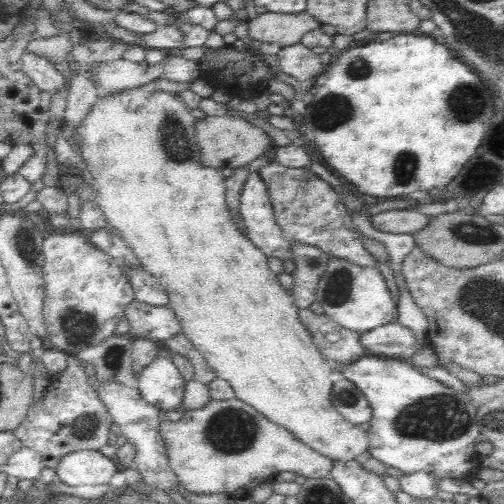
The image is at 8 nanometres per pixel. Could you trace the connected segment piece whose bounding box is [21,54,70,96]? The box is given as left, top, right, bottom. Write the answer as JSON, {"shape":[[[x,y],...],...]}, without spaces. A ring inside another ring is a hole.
{"shape":[[[23,54],[21,70],[29,75],[38,89],[50,93],[50,96],[61,90],[69,93],[70,81],[66,80],[66,77],[47,58],[41,58],[40,55]]]}

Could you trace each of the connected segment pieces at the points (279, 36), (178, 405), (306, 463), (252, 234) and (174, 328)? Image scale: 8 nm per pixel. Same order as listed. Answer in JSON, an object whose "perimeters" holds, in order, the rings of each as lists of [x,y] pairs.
{"perimeters":[[[[305,10],[296,14],[266,11],[248,21],[248,36],[250,40],[290,47],[300,43],[308,32],[322,28],[322,25]]],[[[155,357],[136,385],[145,402],[159,411],[183,411],[186,381],[170,357]]],[[[236,399],[228,402],[211,400],[206,408],[184,411],[184,416],[177,422],[162,422],[160,433],[172,471],[176,473],[181,486],[194,494],[226,492],[237,499],[246,499],[258,482],[267,481],[279,472],[292,472],[306,479],[326,479],[334,470],[332,460],[300,442],[286,428],[266,420],[248,404]]],[[[250,171],[240,190],[239,211],[247,226],[247,237],[267,257],[290,259],[289,238],[274,220],[272,203],[264,179],[259,171]]],[[[134,299],[124,306],[124,317],[129,324],[127,335],[132,338],[161,343],[180,332],[178,319],[168,306],[152,306]]]]}

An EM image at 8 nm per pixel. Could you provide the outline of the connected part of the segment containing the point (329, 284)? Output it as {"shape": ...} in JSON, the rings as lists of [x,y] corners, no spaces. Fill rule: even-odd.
{"shape":[[[332,256],[324,276],[318,283],[315,302],[323,308],[323,314],[330,320],[354,332],[364,333],[384,324],[398,322],[398,307],[392,300],[380,271],[356,266]]]}

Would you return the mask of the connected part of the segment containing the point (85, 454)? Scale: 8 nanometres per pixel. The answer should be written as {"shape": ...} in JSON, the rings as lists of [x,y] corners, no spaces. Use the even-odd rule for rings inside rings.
{"shape":[[[84,449],[64,456],[55,469],[56,479],[66,486],[106,484],[117,472],[117,464],[100,451]]]}

